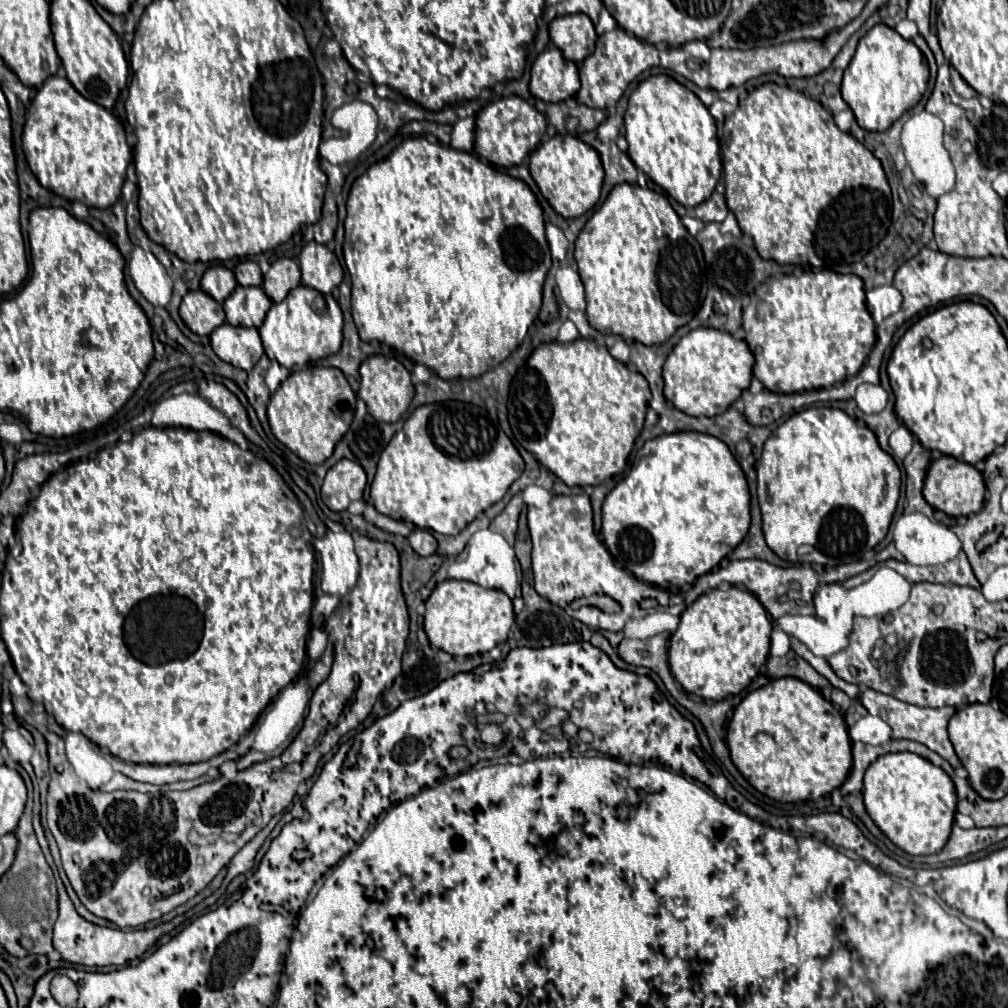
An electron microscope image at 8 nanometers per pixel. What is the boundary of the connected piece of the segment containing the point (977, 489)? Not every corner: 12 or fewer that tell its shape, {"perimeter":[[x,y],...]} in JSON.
{"perimeter":[[952,456],[930,464],[922,492],[948,516],[982,508],[986,486]]}

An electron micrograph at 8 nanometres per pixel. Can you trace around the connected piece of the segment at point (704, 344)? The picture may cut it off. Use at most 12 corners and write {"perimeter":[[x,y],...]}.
{"perimeter":[[724,330],[682,336],[662,370],[684,414],[724,414],[754,356]]}

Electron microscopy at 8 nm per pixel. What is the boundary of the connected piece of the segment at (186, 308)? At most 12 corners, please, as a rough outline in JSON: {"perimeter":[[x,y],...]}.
{"perimeter":[[188,292],[180,318],[198,336],[226,322],[220,302]]}

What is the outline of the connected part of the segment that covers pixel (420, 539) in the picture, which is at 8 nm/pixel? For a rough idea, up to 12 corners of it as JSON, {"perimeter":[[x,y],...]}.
{"perimeter":[[416,528],[408,536],[420,556],[436,552],[436,538],[428,530]]}

